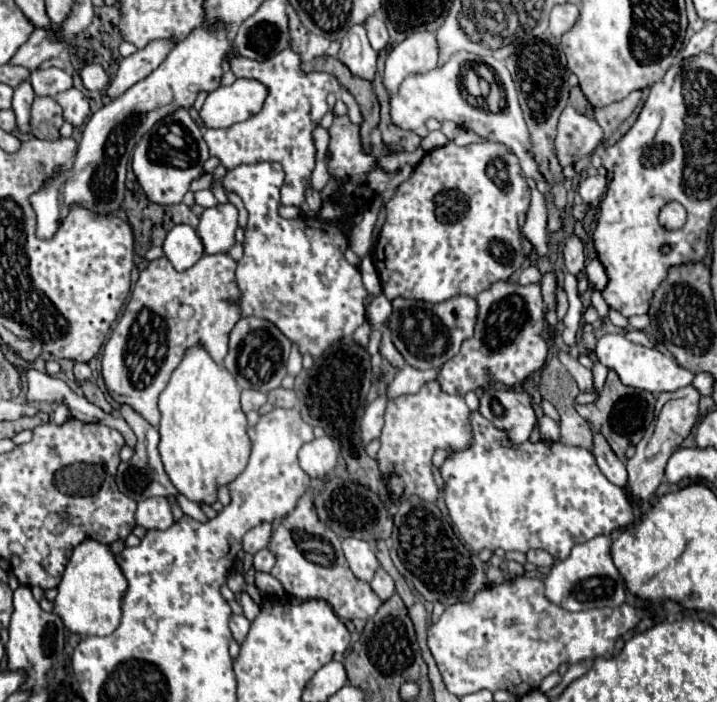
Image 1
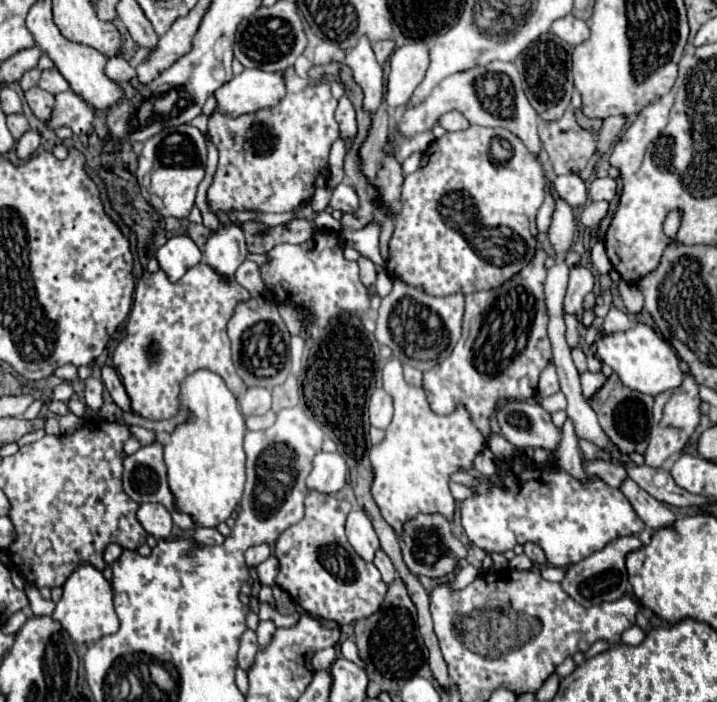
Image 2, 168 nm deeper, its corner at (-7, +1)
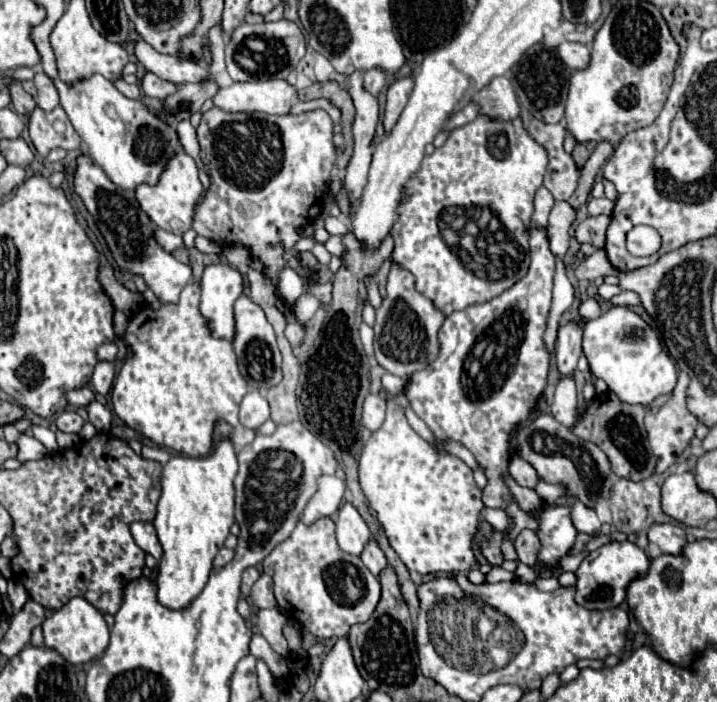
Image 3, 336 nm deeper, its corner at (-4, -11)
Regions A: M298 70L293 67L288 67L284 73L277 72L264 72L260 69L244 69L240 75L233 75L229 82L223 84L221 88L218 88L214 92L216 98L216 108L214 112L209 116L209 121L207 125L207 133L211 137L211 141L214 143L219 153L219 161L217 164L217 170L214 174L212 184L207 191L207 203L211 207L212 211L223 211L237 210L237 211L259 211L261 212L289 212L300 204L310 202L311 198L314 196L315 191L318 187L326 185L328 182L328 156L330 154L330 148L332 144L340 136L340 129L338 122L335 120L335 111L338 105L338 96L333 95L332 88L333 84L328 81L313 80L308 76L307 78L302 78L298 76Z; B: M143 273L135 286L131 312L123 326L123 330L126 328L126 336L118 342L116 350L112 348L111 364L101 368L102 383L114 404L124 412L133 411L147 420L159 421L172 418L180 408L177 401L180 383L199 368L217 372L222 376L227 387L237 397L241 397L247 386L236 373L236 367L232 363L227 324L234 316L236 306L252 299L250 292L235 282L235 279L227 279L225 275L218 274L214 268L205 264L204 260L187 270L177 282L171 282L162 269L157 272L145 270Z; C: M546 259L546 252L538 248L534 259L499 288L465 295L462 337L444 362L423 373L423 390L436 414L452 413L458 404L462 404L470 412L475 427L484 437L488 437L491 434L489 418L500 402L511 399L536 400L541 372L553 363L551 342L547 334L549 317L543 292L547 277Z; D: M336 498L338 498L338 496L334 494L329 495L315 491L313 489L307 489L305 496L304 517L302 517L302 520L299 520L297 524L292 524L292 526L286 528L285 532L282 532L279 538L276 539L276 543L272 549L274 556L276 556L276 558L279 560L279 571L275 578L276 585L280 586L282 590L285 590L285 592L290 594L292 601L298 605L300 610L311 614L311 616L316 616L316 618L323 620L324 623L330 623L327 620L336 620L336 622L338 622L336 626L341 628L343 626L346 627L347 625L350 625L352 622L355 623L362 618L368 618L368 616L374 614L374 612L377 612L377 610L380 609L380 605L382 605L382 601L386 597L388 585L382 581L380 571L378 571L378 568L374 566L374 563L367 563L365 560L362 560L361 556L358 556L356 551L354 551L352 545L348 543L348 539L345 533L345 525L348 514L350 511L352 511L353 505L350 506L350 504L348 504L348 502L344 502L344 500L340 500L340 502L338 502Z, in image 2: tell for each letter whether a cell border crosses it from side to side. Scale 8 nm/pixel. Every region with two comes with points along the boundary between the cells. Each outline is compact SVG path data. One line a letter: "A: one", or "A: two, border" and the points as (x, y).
A: two, border (283, 73), (282, 79), (285, 85), (285, 93), (278, 103), (236, 117), (215, 110)
B: two, border (111, 363), (129, 397), (133, 410)
C: one
D: one

